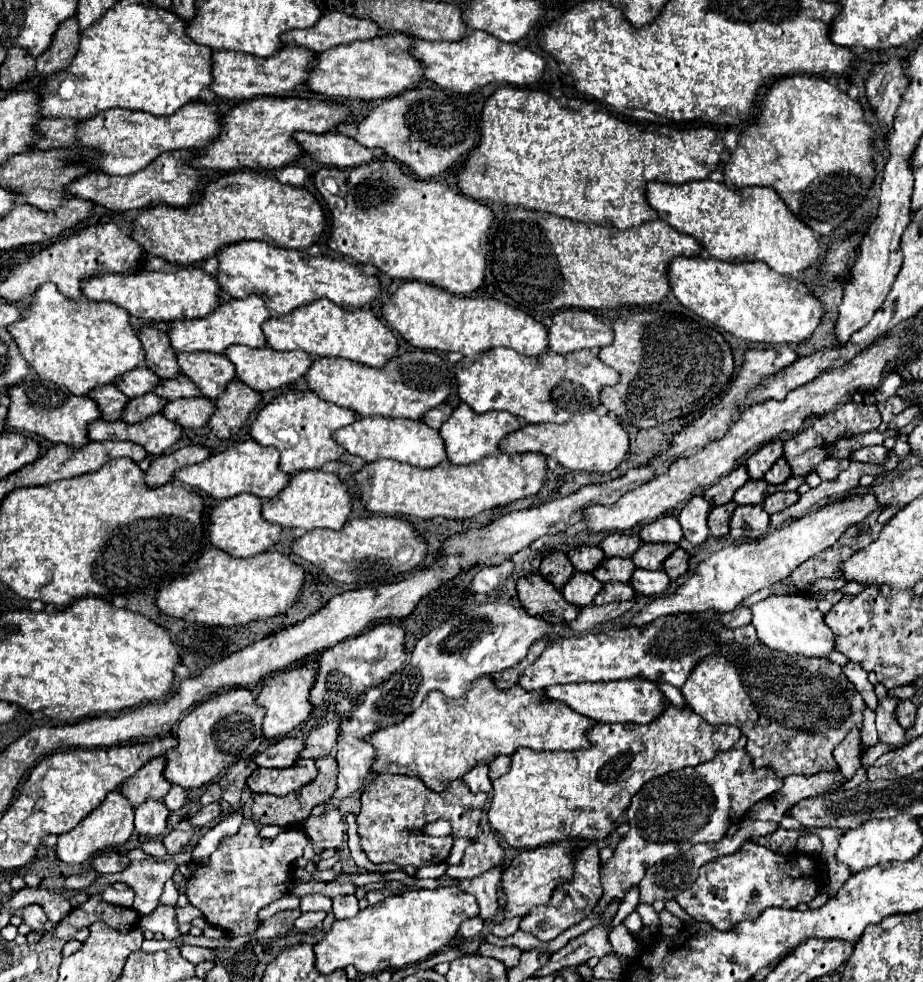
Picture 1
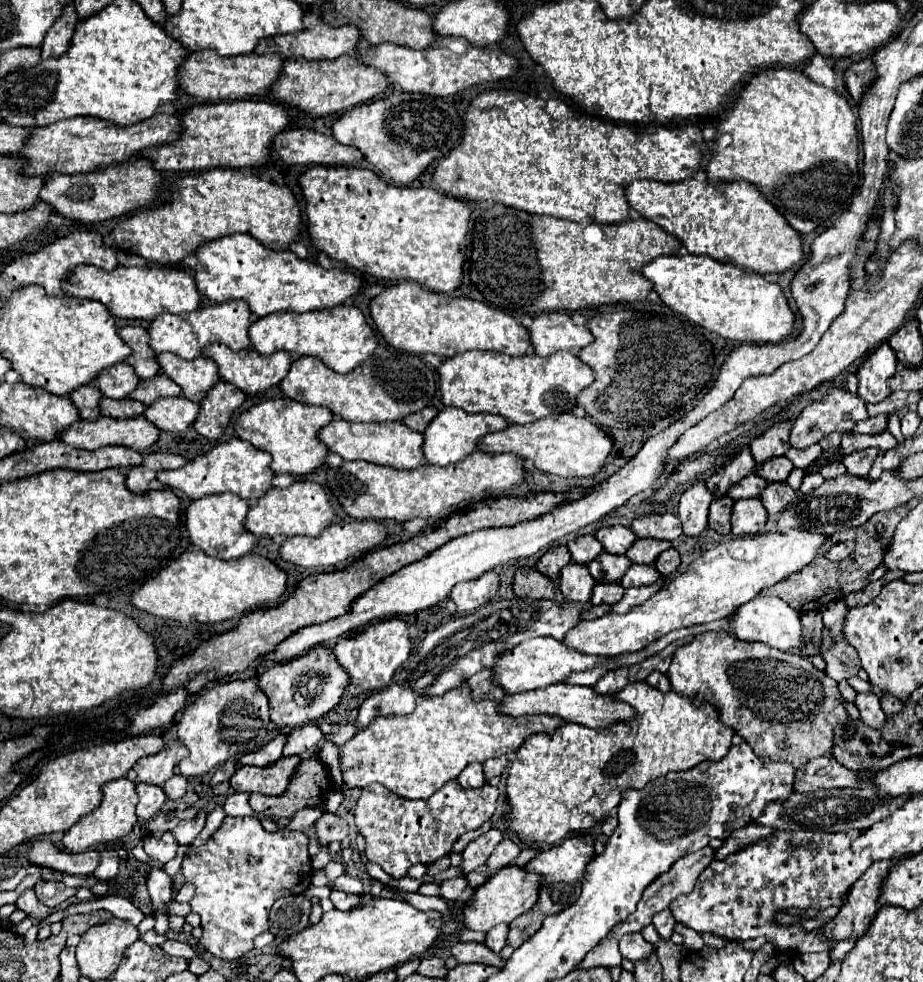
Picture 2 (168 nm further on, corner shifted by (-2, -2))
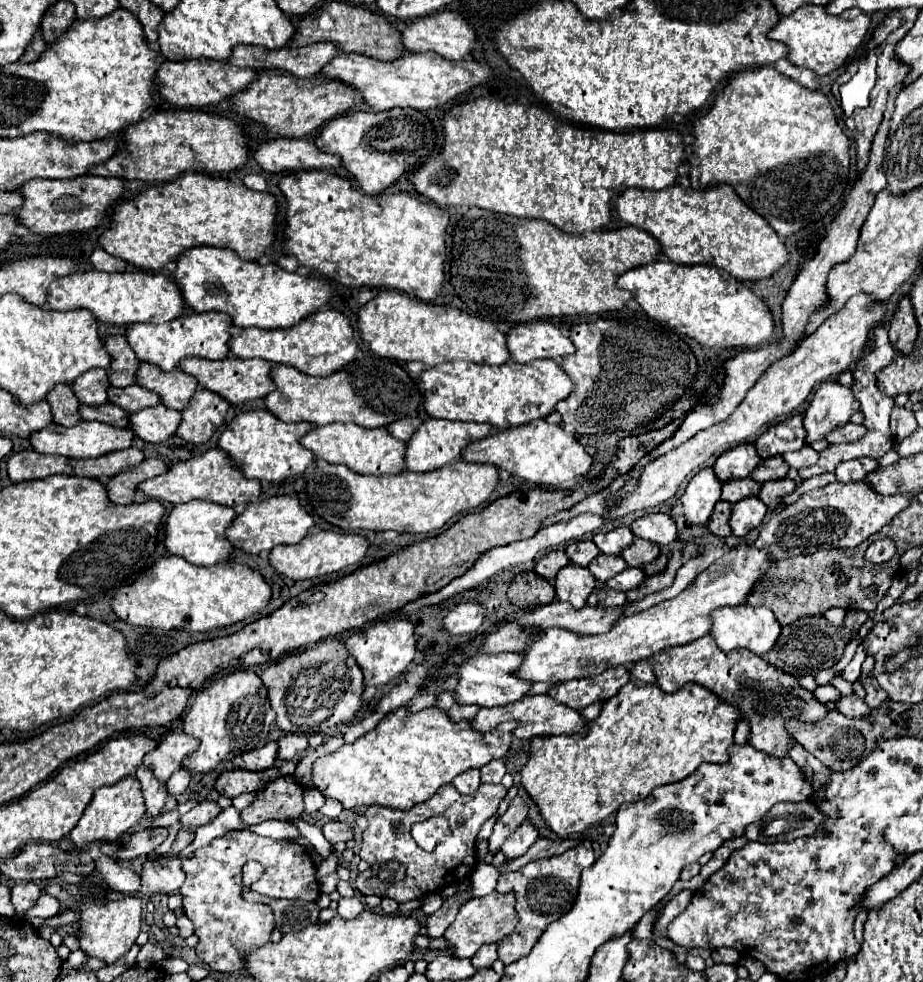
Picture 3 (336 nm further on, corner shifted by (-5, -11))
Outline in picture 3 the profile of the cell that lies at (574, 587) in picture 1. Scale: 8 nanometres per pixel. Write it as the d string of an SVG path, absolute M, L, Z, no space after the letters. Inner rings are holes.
M569 563L555 577L555 593L559 601L567 601L575 609L583 609L587 605L587 597L595 589L595 583L597 579L587 571L587 567Z

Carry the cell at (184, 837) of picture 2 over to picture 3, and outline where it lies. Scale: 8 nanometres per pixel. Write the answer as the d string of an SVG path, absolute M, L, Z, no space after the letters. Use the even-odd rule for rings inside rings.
M205 801L205 803L199 803L195 809L191 809L189 813L185 813L181 819L179 819L179 825L181 829L191 829L191 831L197 831L199 827L211 823L211 819L215 819L215 815L219 815L219 805L217 803L211 803L211 801Z

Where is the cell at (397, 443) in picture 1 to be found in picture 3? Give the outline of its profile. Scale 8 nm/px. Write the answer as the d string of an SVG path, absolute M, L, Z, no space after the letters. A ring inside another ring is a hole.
M331 423L309 431L301 439L301 445L327 463L347 465L351 471L363 475L397 475L405 469L403 453L407 445L399 443L399 439L391 439L391 435L387 435L387 429L363 429L353 423Z

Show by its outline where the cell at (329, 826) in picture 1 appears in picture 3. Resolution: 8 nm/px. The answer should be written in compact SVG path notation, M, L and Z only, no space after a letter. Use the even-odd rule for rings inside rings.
M329 821L323 827L323 835L329 839L329 843L347 843L353 839L353 829L349 823L341 823L341 821Z

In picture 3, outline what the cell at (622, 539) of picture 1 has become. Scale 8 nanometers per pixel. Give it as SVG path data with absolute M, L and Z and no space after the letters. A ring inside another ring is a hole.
M617 527L607 533L597 533L593 537L593 543L599 547L601 553L607 555L621 555L629 543L633 543L633 533L629 527Z

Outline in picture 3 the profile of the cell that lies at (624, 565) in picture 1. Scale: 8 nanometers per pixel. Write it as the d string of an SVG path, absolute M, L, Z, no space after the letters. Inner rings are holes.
M597 555L591 563L589 563L589 571L593 573L593 577L601 583L605 583L607 579L615 577L617 573L621 573L627 565L623 563L623 559L619 555Z

